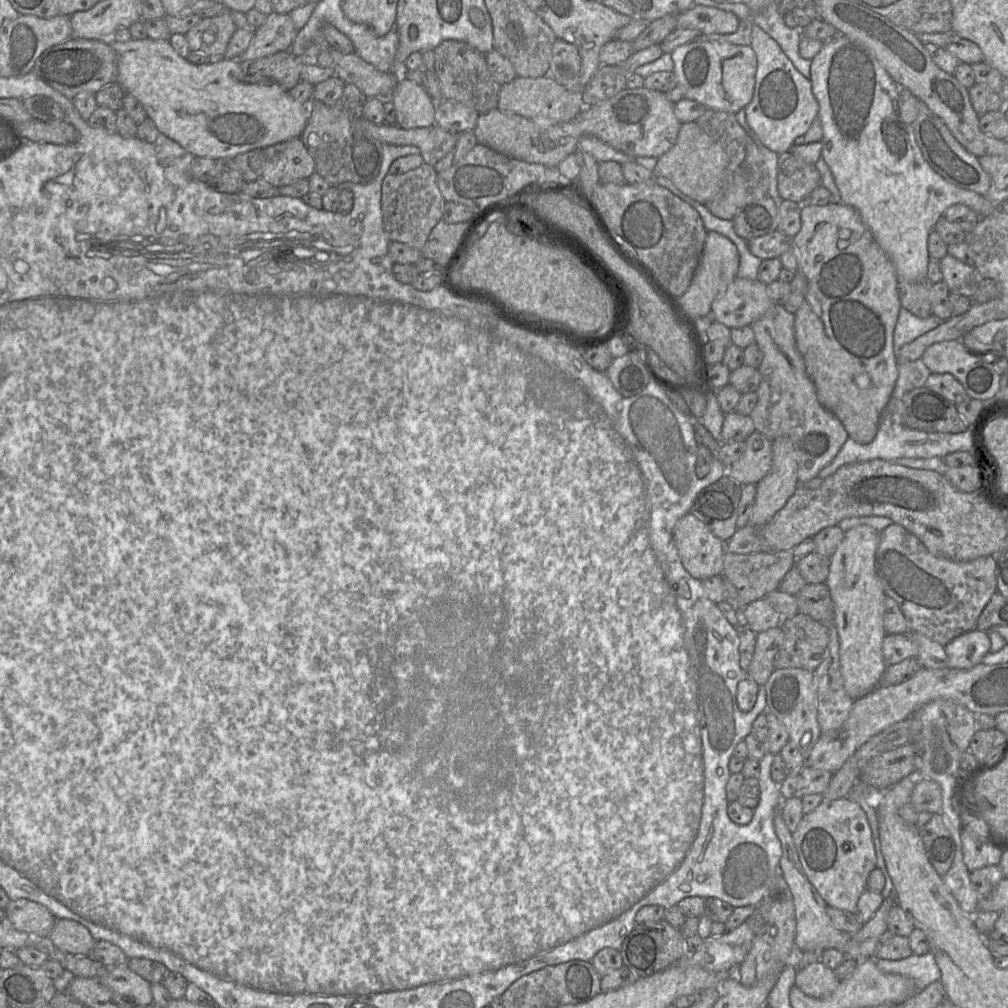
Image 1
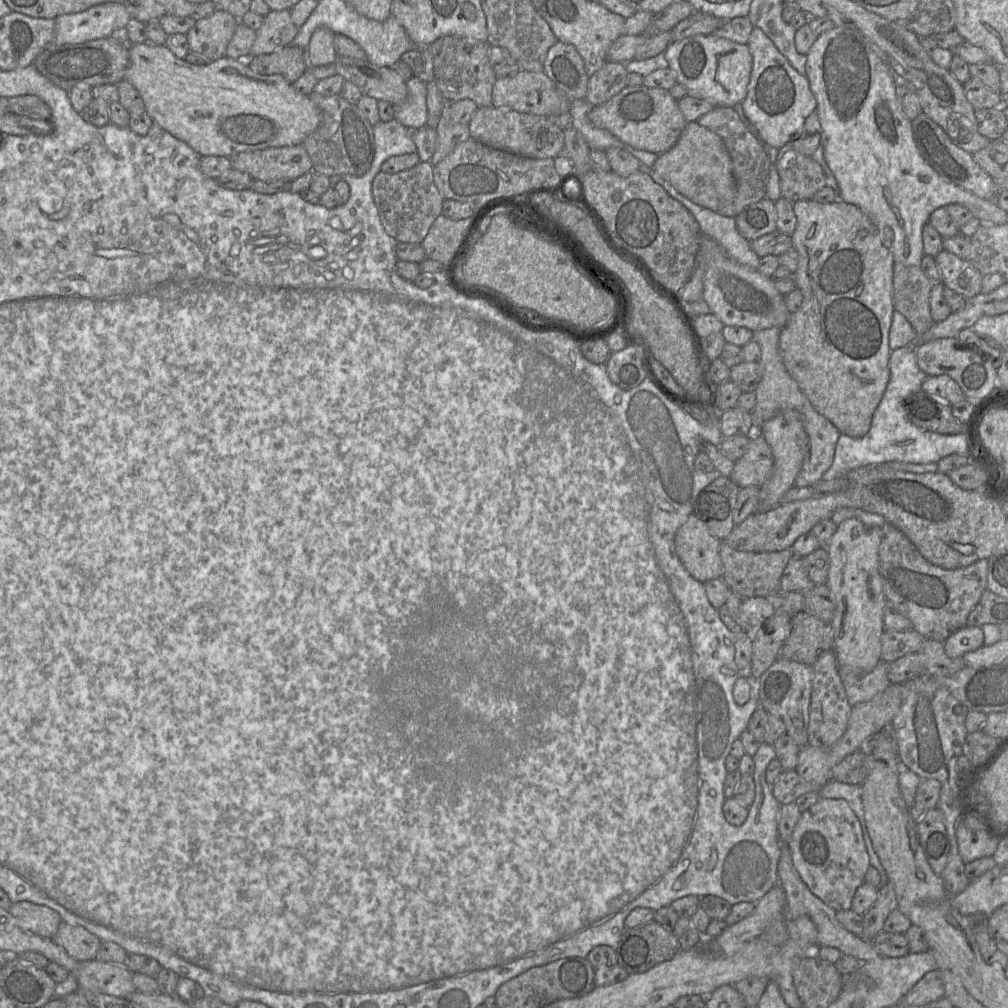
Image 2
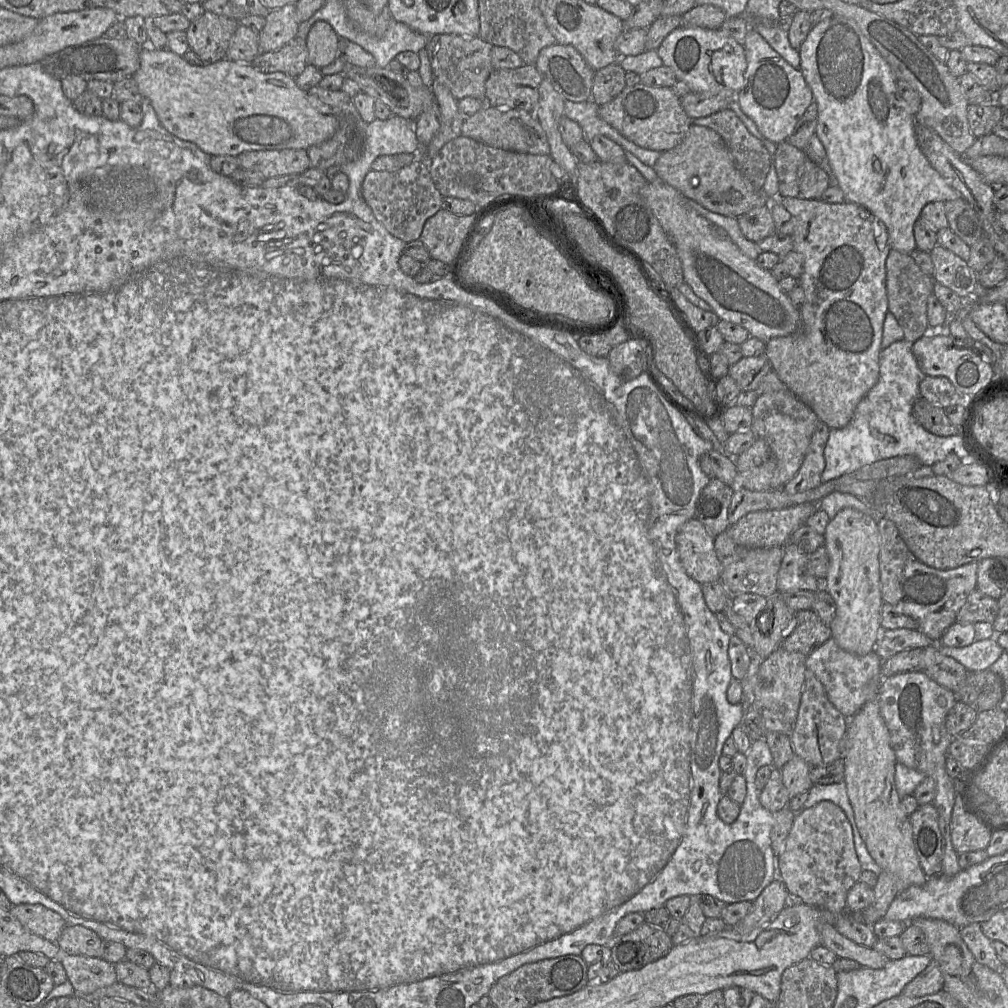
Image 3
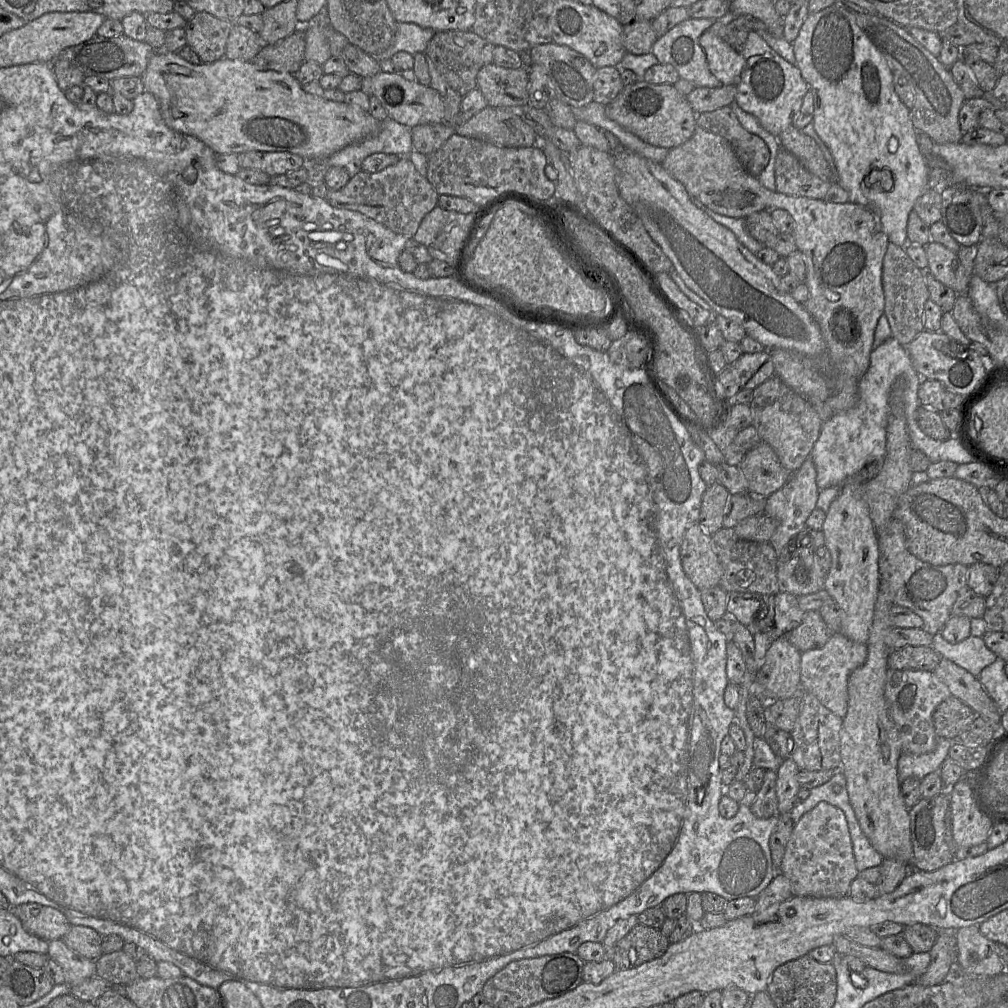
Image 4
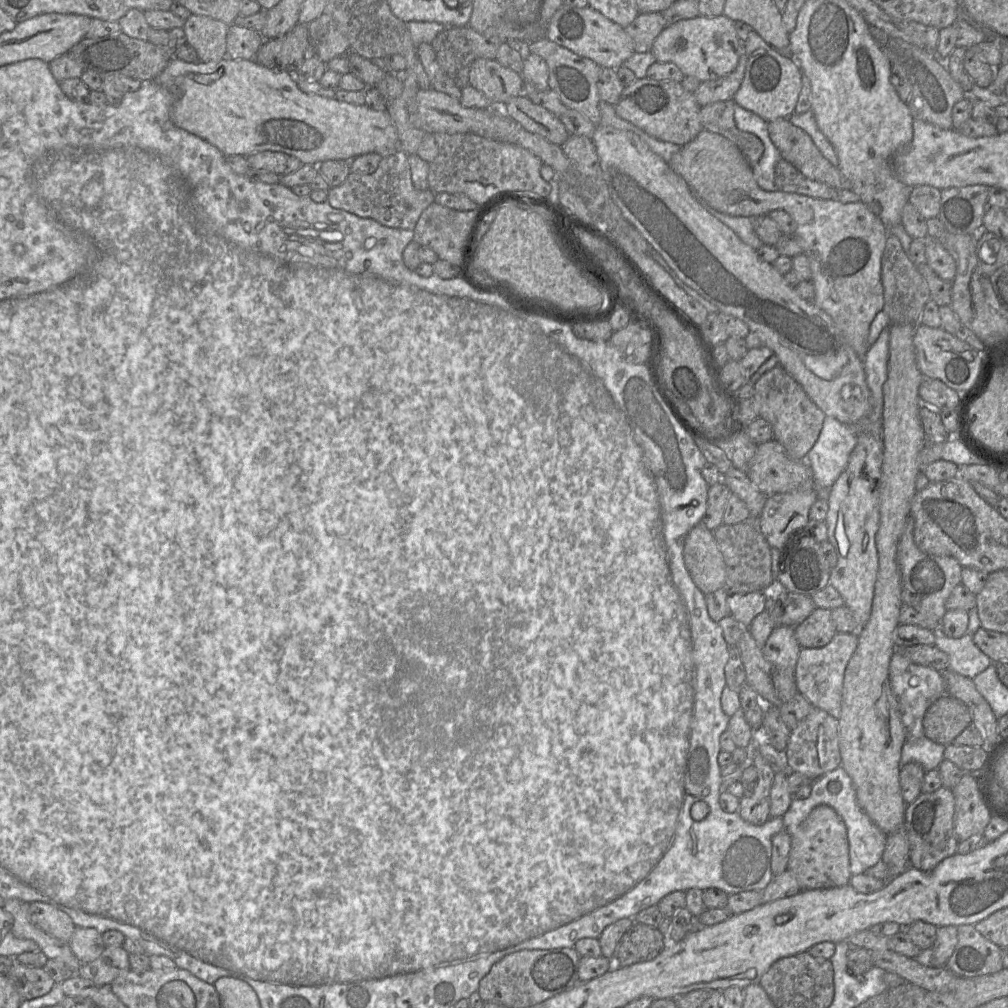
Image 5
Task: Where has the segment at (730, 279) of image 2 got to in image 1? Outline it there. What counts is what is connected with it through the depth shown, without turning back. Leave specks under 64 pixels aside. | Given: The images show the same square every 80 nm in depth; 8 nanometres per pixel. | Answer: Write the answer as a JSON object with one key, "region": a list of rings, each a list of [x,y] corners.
{"region":[[[736,277],[725,292],[719,293],[714,299],[711,312],[715,321],[732,329],[752,325],[762,318],[773,304],[767,285],[758,279]]]}

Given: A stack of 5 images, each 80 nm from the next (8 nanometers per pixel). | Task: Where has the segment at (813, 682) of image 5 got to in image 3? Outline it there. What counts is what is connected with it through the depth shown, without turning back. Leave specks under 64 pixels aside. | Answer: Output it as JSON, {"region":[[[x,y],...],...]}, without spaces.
{"region":[[[831,637],[823,645],[806,656],[805,666],[807,672],[812,672],[823,684],[829,701],[847,719],[851,719],[867,702],[878,699],[882,678],[883,660],[873,650],[867,655],[856,656],[841,649]]]}

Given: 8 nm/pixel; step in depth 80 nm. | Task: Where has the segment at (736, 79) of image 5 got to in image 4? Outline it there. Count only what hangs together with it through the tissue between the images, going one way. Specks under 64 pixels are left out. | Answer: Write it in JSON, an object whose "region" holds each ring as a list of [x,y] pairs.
{"region":[[[737,84],[718,88],[695,87],[686,98],[698,115],[731,105],[735,101],[736,93]]]}

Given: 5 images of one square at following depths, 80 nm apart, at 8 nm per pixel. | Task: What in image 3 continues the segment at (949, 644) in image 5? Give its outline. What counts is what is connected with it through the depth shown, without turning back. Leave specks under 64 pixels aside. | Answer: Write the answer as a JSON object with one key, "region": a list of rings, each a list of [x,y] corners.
{"region":[[[995,638],[975,640],[966,647],[948,647],[937,642],[940,652],[961,663],[968,671],[987,670],[1004,652]]]}

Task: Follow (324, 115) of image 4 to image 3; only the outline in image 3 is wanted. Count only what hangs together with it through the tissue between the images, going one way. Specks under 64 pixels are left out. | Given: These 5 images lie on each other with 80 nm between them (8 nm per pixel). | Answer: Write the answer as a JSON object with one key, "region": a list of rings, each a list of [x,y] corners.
{"region":[[[145,46],[141,48],[140,65],[133,79],[143,98],[151,103],[161,125],[172,135],[195,144],[210,156],[237,157],[243,152],[259,150],[307,150],[330,139],[338,128],[331,107],[300,89],[295,78],[282,72],[261,72],[248,62],[224,58],[196,66],[167,48]]]}

